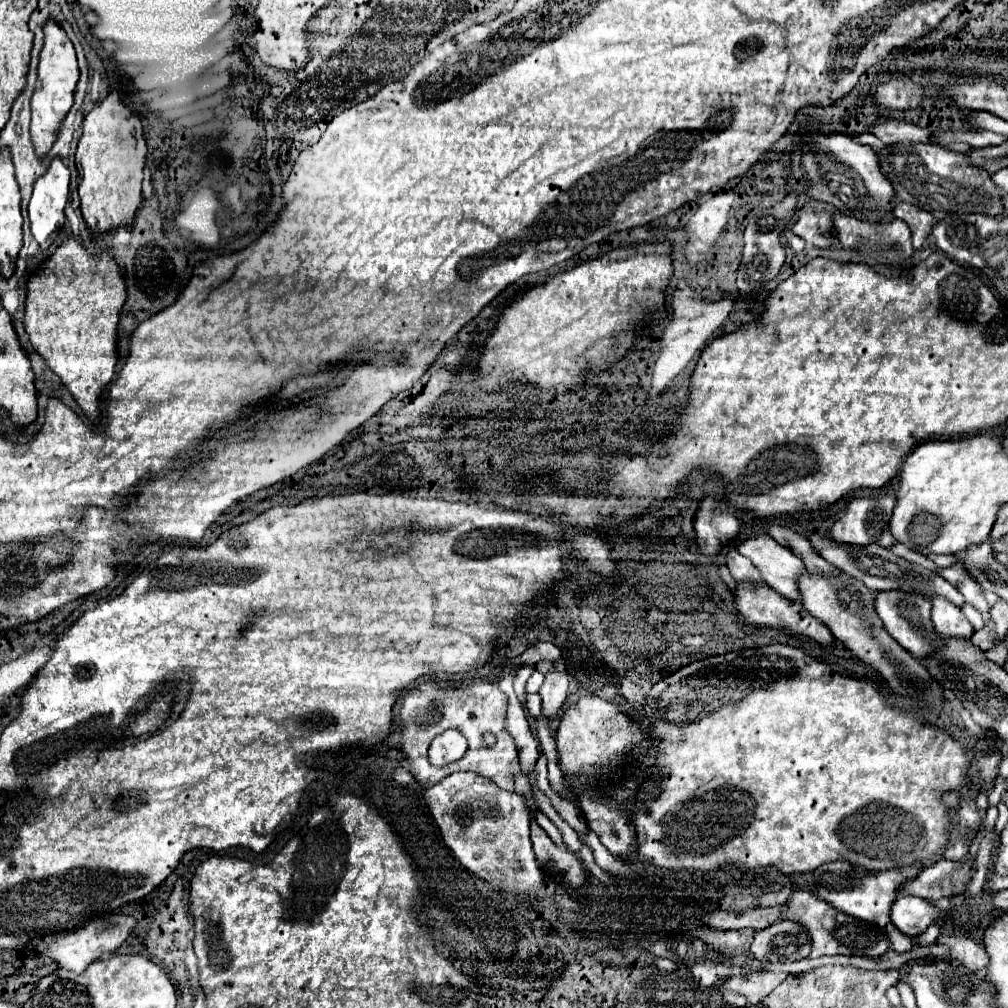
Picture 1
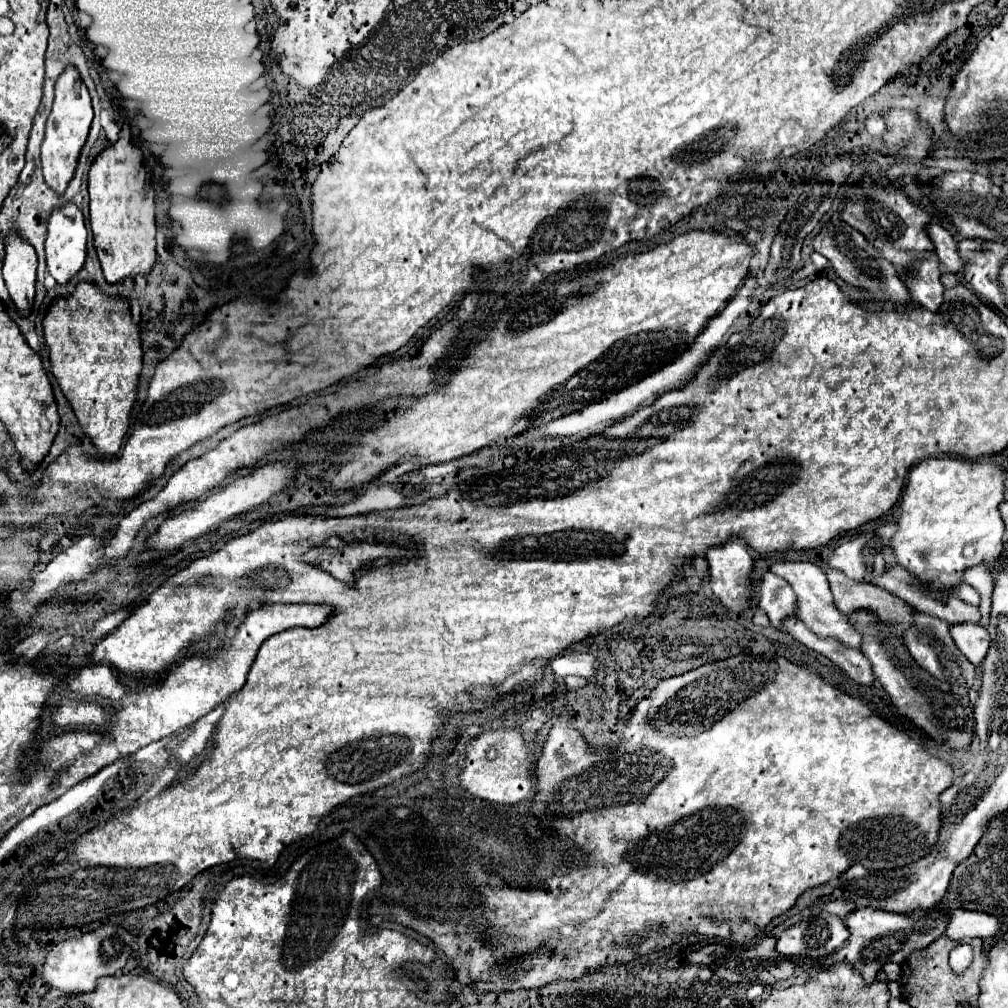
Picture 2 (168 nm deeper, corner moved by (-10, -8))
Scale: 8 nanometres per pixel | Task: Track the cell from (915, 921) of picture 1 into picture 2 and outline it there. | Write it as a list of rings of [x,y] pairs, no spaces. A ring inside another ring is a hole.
[[[954,910],[950,914],[950,926],[946,928],[948,938],[964,940],[964,938],[990,938],[1002,928],[1002,922],[996,916],[984,912],[970,910]]]

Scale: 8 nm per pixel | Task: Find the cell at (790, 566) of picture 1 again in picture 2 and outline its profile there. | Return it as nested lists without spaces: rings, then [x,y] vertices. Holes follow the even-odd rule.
[[[778,562],[778,564],[772,566],[772,572],[790,582],[790,586],[794,588],[794,592],[798,596],[798,612],[796,614],[816,636],[820,636],[820,638],[836,638],[840,644],[860,650],[862,636],[850,624],[850,618],[836,608],[830,586],[828,586],[826,572],[820,566],[810,564],[810,562]]]

